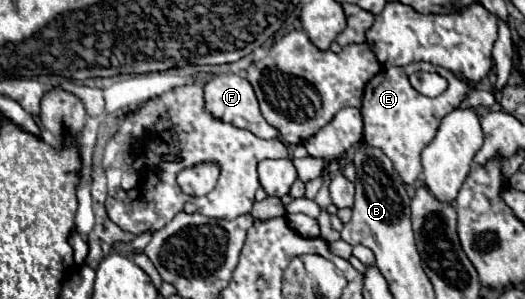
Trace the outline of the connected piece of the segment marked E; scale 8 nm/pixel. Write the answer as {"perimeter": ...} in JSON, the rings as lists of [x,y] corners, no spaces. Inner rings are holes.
{"perimeter":[[[409,63],[405,67],[389,67],[381,69],[367,85],[365,85],[365,95],[363,95],[363,123],[365,123],[365,133],[363,139],[371,147],[379,147],[395,165],[395,171],[401,175],[405,183],[417,181],[421,173],[421,151],[429,139],[433,139],[433,131],[437,129],[437,123],[441,121],[441,115],[447,115],[453,111],[453,107],[459,107],[459,103],[469,95],[473,89],[471,83],[455,77],[449,69],[431,65],[431,63]],[[415,71],[435,71],[441,77],[449,81],[449,87],[443,95],[439,97],[423,97],[417,93],[407,75]]]}

